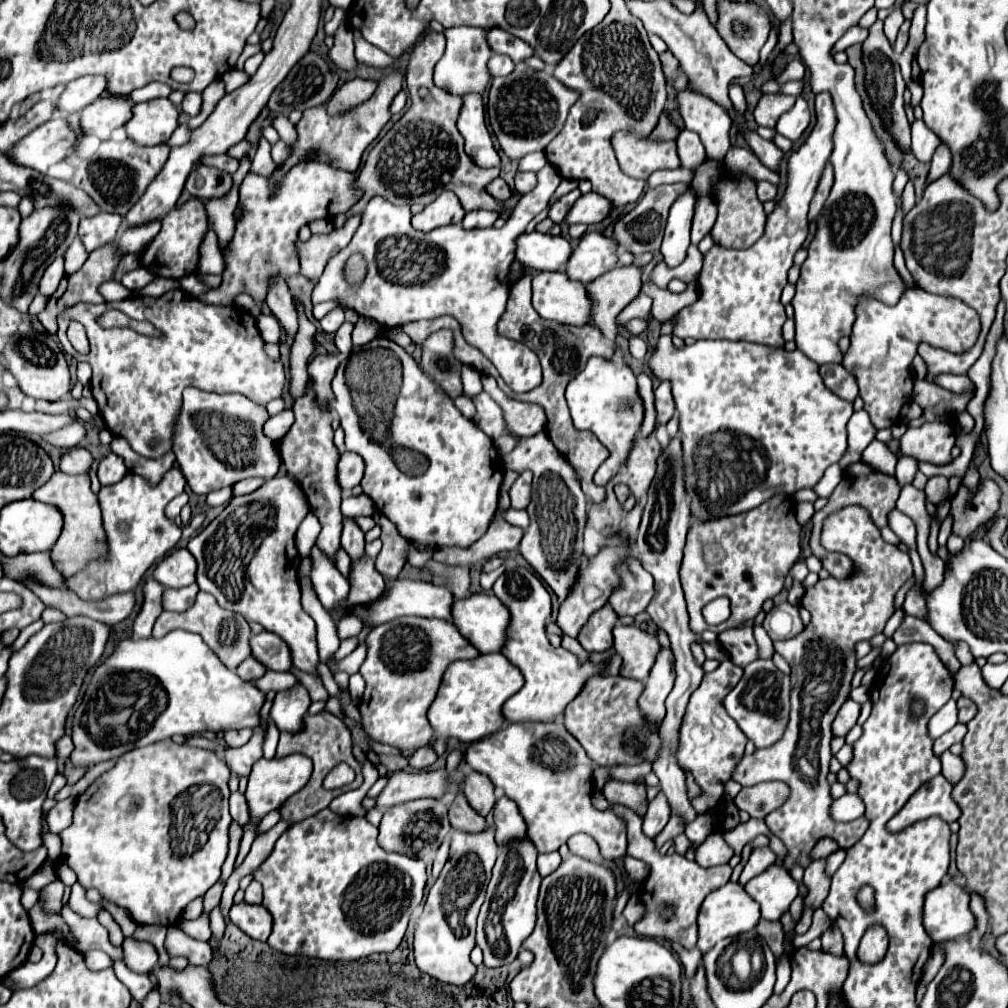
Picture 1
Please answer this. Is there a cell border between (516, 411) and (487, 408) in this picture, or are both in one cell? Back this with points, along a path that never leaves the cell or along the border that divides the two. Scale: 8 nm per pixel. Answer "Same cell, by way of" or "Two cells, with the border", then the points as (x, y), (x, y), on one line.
Two cells, with the border (484, 391), (487, 392), (504, 409), (505, 419), (507, 419), (507, 427), (509, 428), (509, 430)

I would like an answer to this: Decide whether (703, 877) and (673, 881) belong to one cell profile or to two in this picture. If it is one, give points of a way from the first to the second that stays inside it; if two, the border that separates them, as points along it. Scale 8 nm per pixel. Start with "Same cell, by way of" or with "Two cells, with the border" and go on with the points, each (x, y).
Same cell, by way of (691, 886), (678, 886)

